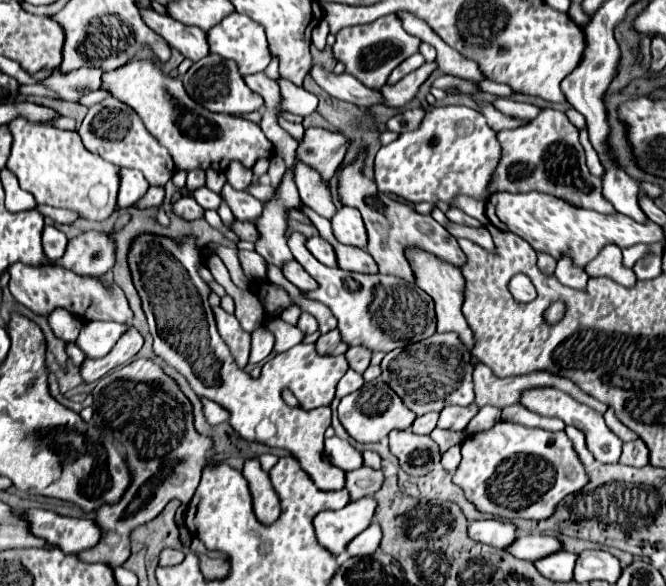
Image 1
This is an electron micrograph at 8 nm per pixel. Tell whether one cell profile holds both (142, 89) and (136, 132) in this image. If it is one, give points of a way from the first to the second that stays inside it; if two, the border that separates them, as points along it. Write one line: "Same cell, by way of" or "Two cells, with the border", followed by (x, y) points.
Two cells, with the border (110, 96), (115, 97), (118, 101), (125, 103), (136, 111), (144, 127), (168, 149), (174, 160), (176, 171)

